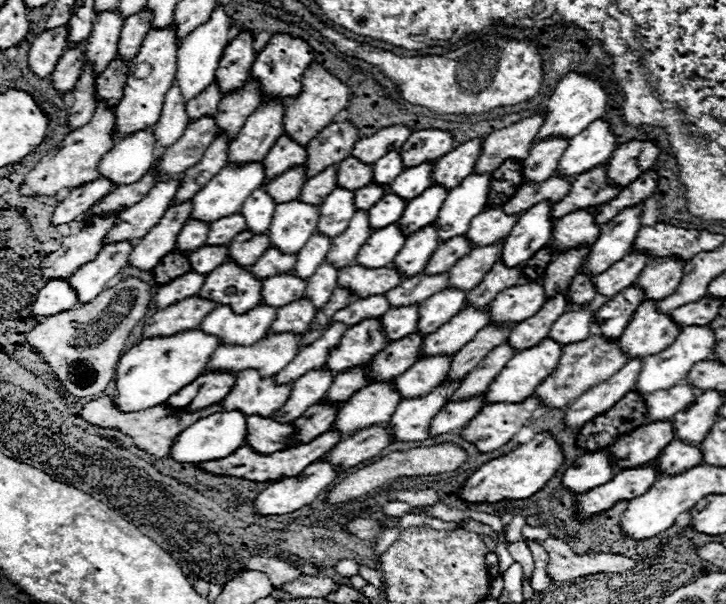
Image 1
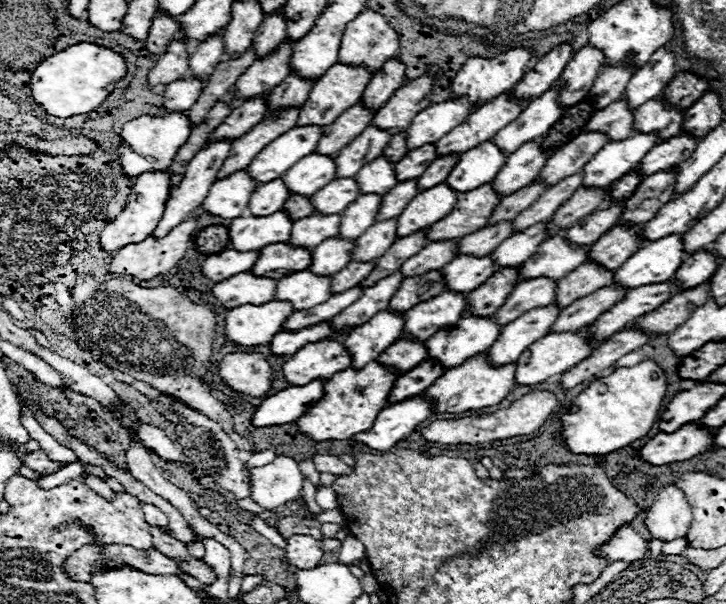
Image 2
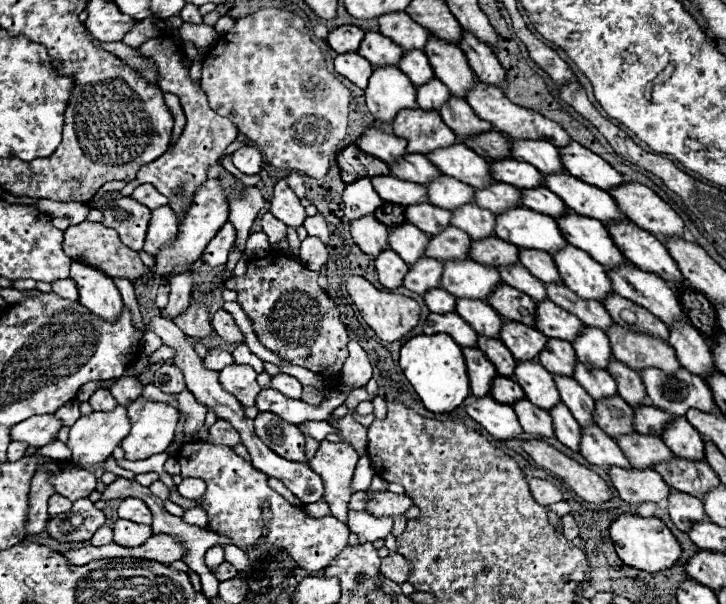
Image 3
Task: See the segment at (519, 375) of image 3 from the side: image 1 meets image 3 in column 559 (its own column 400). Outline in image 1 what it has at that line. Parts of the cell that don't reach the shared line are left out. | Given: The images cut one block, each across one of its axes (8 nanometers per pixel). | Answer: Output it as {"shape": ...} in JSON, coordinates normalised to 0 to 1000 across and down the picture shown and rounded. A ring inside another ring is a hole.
{"shape":[[[543,629],[515,632],[504,639],[504,646],[493,646],[488,659],[471,666],[466,692],[460,695],[460,712],[471,715],[471,722],[482,722],[501,705],[532,702],[551,666],[554,656]]]}

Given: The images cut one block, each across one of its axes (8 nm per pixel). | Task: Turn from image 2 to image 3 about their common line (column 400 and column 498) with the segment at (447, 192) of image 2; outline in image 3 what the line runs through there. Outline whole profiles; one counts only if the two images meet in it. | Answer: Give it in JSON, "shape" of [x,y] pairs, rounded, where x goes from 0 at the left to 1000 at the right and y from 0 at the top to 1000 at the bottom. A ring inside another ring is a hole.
{"shape":[[[722,341],[683,358],[683,391],[702,404],[758,421],[782,404],[777,401],[766,364],[749,361],[749,354],[738,354],[738,348],[727,348]]]}

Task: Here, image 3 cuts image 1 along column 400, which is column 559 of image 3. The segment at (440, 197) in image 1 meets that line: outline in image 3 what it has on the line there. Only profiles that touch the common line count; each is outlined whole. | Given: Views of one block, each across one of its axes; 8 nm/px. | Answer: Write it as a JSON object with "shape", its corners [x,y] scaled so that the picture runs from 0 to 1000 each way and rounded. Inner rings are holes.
{"shape":[[[782,351],[782,361],[766,361],[766,368],[774,391],[782,397],[782,404],[810,417],[829,440],[843,444],[843,440],[854,440],[865,434],[857,424],[857,417],[846,407],[829,368],[804,361],[793,351]]]}

